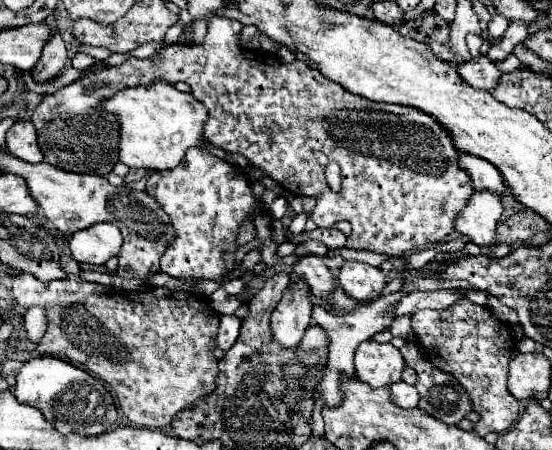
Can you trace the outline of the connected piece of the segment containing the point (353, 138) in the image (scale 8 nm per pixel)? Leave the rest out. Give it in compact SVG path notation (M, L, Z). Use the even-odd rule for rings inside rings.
M212 17L208 21L206 43L202 45L168 45L158 61L130 57L118 67L92 73L56 93L46 95L30 117L38 133L38 145L44 161L70 173L108 177L112 167L118 163L118 121L114 121L108 113L102 113L98 109L98 101L102 101L102 97L110 97L114 89L122 89L124 85L150 85L150 81L156 79L170 83L184 81L190 85L192 95L208 107L204 137L228 153L244 155L290 193L316 197L318 227L332 227L342 219L350 221L352 233L346 247L408 257L418 249L444 241L446 235L454 231L454 221L474 195L474 187L470 175L458 163L458 155L462 151L456 149L446 127L416 107L376 103L360 95L352 95L342 85L326 79L320 71L308 67L300 59L284 63L262 49L240 49L236 41L240 31L240 21ZM330 161L336 161L342 169L342 189L338 193L334 193L326 183L324 169Z

